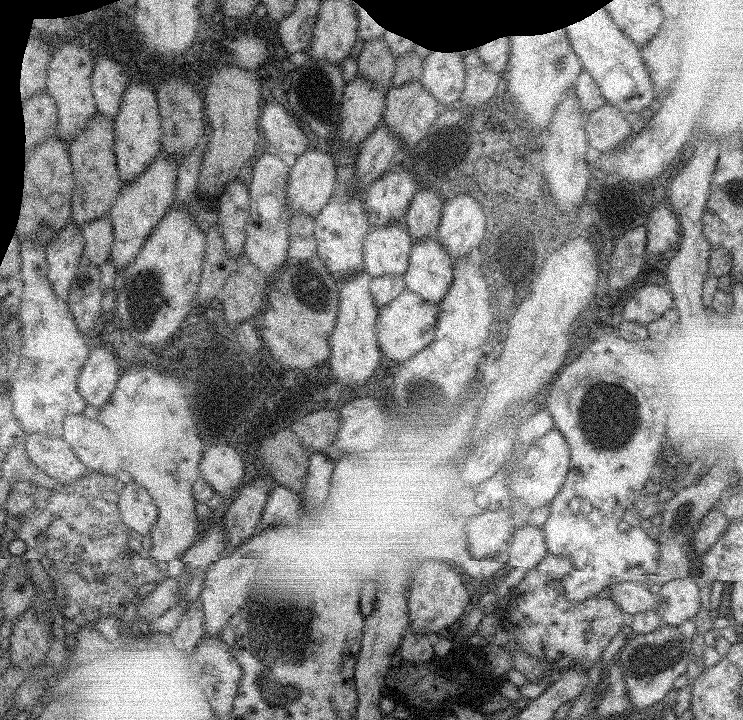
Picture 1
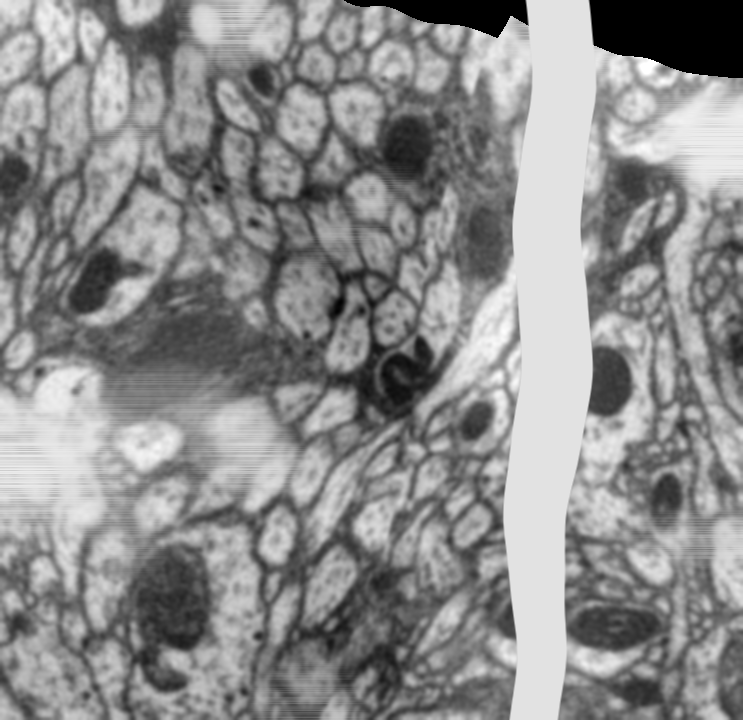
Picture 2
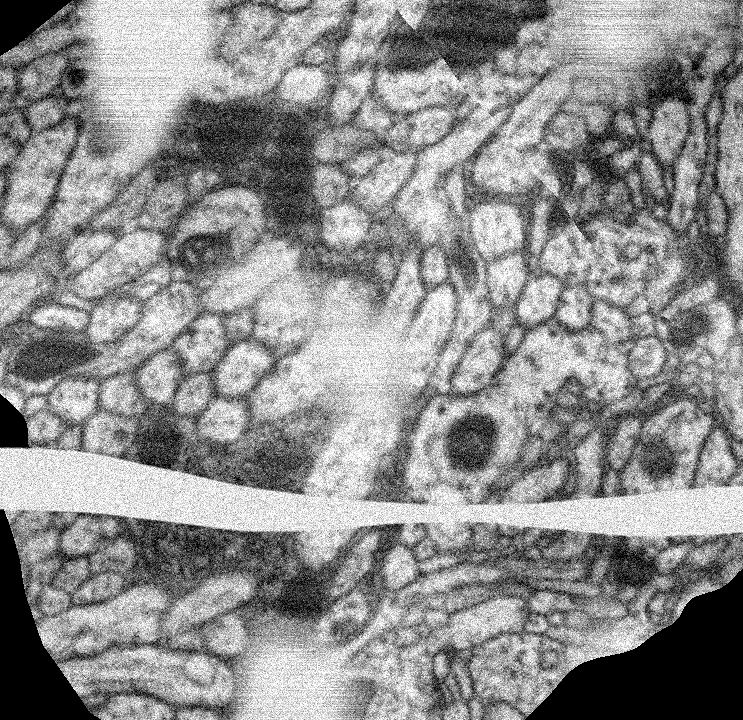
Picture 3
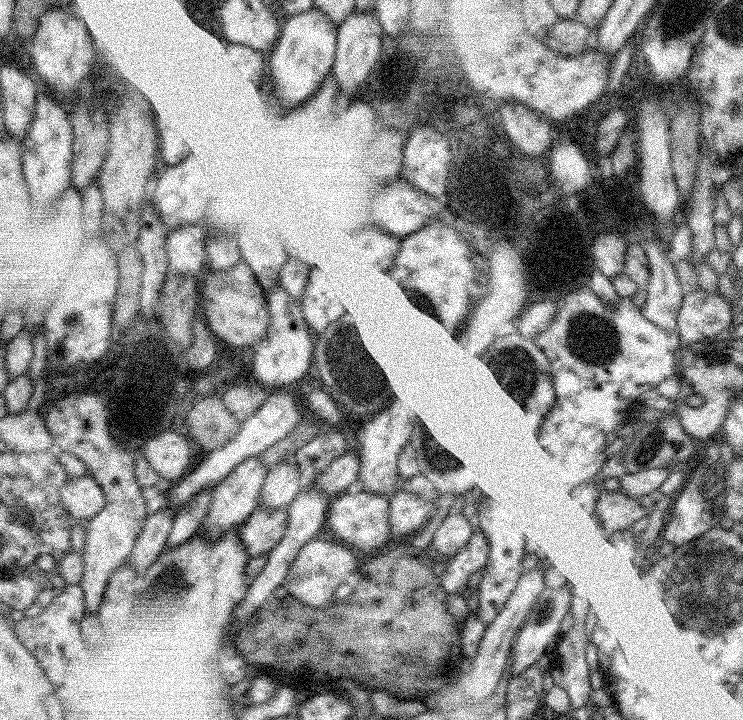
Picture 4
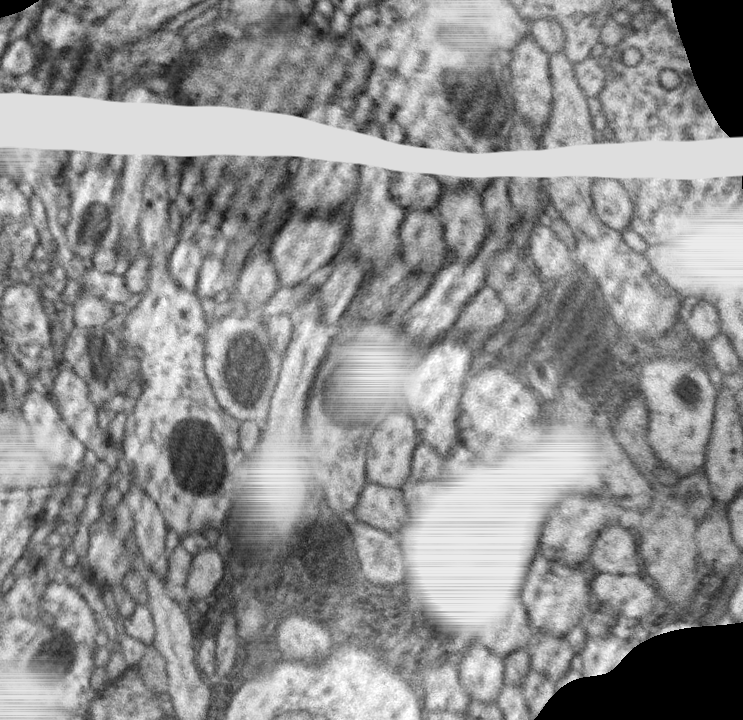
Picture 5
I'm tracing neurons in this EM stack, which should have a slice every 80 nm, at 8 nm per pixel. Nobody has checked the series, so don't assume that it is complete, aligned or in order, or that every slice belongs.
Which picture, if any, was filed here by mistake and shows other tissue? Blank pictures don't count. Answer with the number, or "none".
none

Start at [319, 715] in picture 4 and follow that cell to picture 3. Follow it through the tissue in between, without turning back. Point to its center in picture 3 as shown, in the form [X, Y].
[670, 130]

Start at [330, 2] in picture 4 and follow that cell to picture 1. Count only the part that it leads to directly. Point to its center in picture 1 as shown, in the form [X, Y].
[375, 63]

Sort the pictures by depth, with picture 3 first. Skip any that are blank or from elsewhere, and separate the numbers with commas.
3, 1, 2, 5, 4

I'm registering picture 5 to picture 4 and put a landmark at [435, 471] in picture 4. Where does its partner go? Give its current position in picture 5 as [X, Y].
[248, 328]

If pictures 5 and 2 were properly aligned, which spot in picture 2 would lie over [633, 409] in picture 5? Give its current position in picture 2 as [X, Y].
[171, 289]

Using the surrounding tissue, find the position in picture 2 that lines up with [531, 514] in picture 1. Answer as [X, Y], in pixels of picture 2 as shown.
[477, 453]

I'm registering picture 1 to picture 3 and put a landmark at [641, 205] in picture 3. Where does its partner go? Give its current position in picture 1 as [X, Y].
[513, 680]

